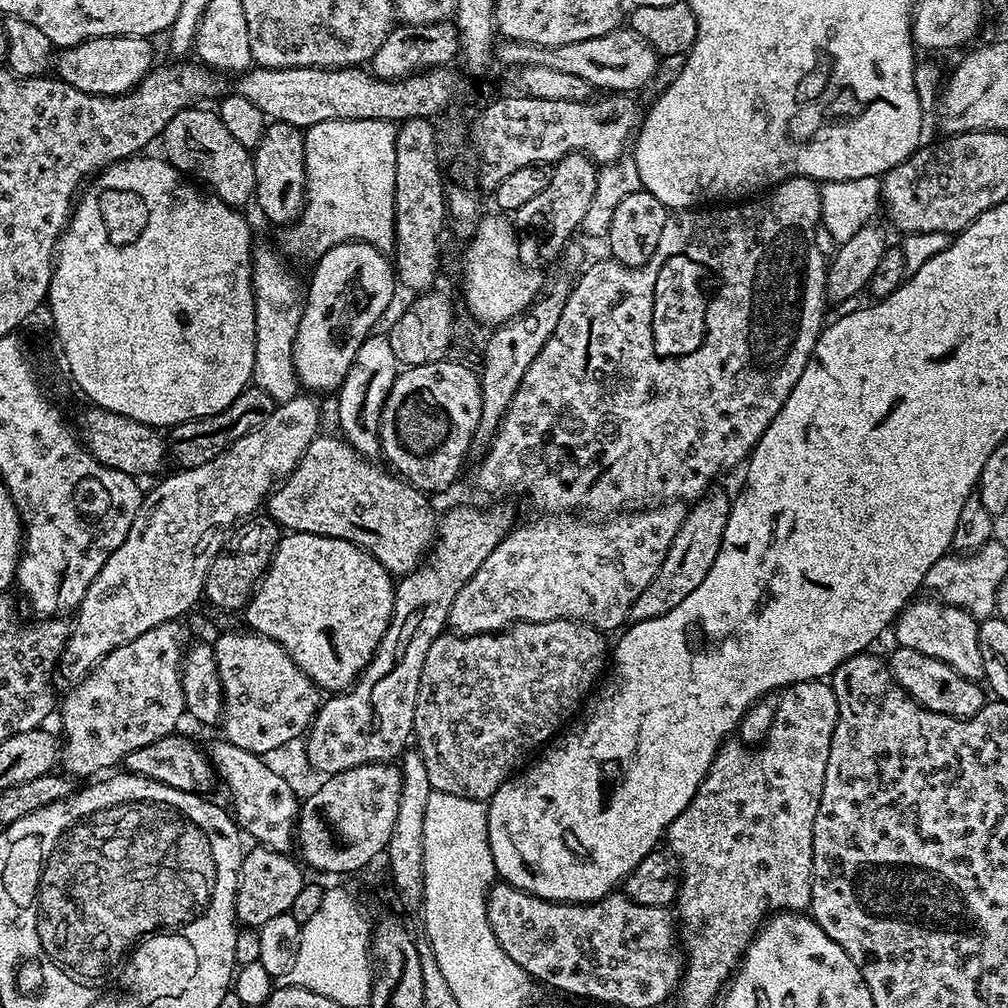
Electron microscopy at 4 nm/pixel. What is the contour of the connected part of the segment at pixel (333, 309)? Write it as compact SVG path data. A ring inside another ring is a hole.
M352 241L350 243L340 243L338 246L331 247L319 260L315 261L313 265L313 272L310 278L310 284L306 286L305 304L303 308L302 318L299 320L298 333L295 335L294 340L294 366L296 376L299 378L301 385L313 393L320 394L322 392L337 391L342 382L345 380L346 374L350 370L350 366L353 365L354 357L358 354L358 349L362 346L362 342L373 333L373 328L378 320L383 316L388 306L391 304L394 298L394 292L398 290L398 284L395 279L395 267L391 262L391 259L374 246L370 246L369 243L358 243Z

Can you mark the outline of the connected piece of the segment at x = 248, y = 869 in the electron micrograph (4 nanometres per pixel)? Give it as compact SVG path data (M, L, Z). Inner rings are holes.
M256 846L245 855L240 867L240 881L236 891L236 919L249 929L259 929L261 924L287 912L294 906L294 898L302 894L306 877L304 872L288 857L287 851Z

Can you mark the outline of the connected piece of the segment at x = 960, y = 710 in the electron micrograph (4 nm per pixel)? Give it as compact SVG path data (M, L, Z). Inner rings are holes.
M899 646L893 649L892 657L887 657L886 660L888 671L896 679L896 684L902 686L902 690L909 692L926 710L947 716L957 716L959 720L965 720L984 708L985 689L977 681L967 680L965 676L946 666L946 662L938 662L938 658L918 654L918 650Z

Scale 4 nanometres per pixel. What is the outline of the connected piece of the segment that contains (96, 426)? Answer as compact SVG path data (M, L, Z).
M92 406L89 409L84 416L84 425L79 425L78 435L88 453L98 462L102 462L102 466L124 472L133 478L165 471L166 440L151 424L131 420L105 408Z

